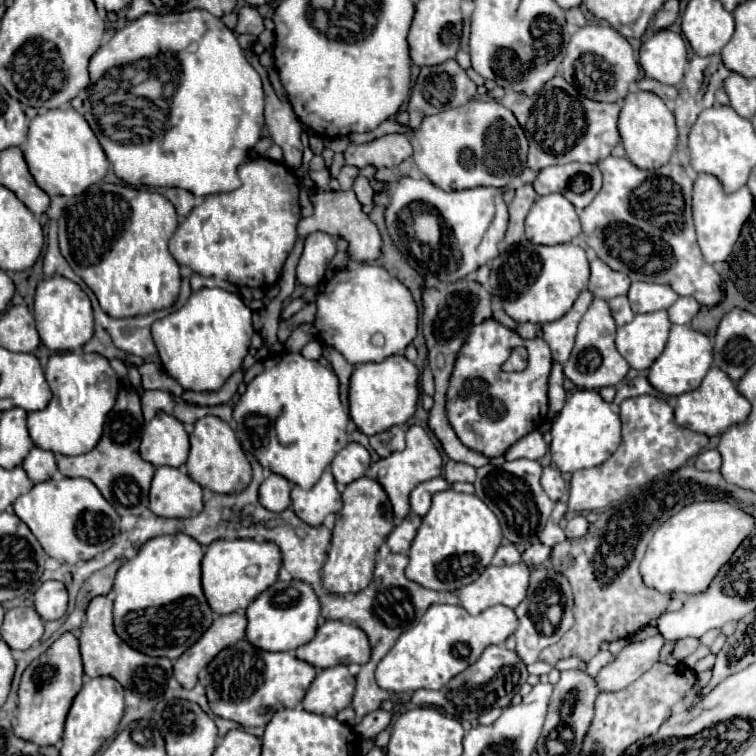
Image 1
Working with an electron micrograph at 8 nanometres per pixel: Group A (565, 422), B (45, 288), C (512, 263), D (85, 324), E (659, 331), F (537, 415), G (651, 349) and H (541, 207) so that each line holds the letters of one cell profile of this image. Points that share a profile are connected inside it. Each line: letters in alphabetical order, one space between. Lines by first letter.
A
B D
C
E G
F
H

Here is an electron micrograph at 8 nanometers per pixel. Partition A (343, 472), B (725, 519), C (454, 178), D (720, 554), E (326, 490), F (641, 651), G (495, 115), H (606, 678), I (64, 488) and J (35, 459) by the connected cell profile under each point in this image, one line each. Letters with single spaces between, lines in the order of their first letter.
A
B D
C G
E
F H
I
J

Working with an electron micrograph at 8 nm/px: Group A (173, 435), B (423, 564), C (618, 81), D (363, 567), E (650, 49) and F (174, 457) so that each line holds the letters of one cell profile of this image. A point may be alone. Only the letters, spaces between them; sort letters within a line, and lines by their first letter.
A F
B
C
D
E

